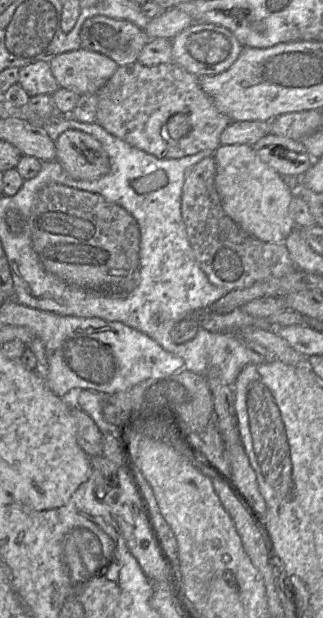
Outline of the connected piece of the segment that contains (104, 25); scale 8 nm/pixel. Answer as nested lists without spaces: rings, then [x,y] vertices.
[[[105,16],[87,19],[80,30],[80,46],[112,59],[118,66],[133,64],[150,41],[144,30],[125,20]]]

